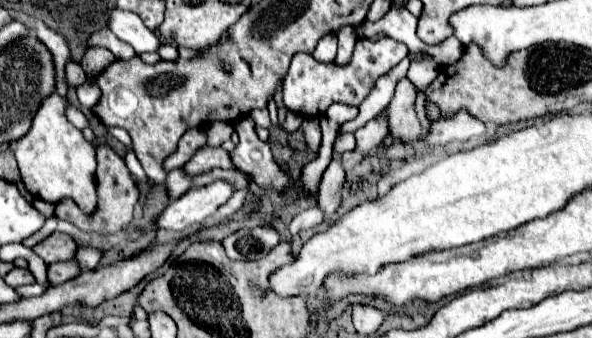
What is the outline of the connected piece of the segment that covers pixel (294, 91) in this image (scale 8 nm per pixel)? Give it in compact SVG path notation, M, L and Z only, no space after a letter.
M392 37L380 39L358 39L352 59L346 65L320 63L308 53L296 53L284 79L284 105L288 111L320 117L332 103L358 106L370 93L374 81L386 75L392 65L398 65L408 55L408 47Z

